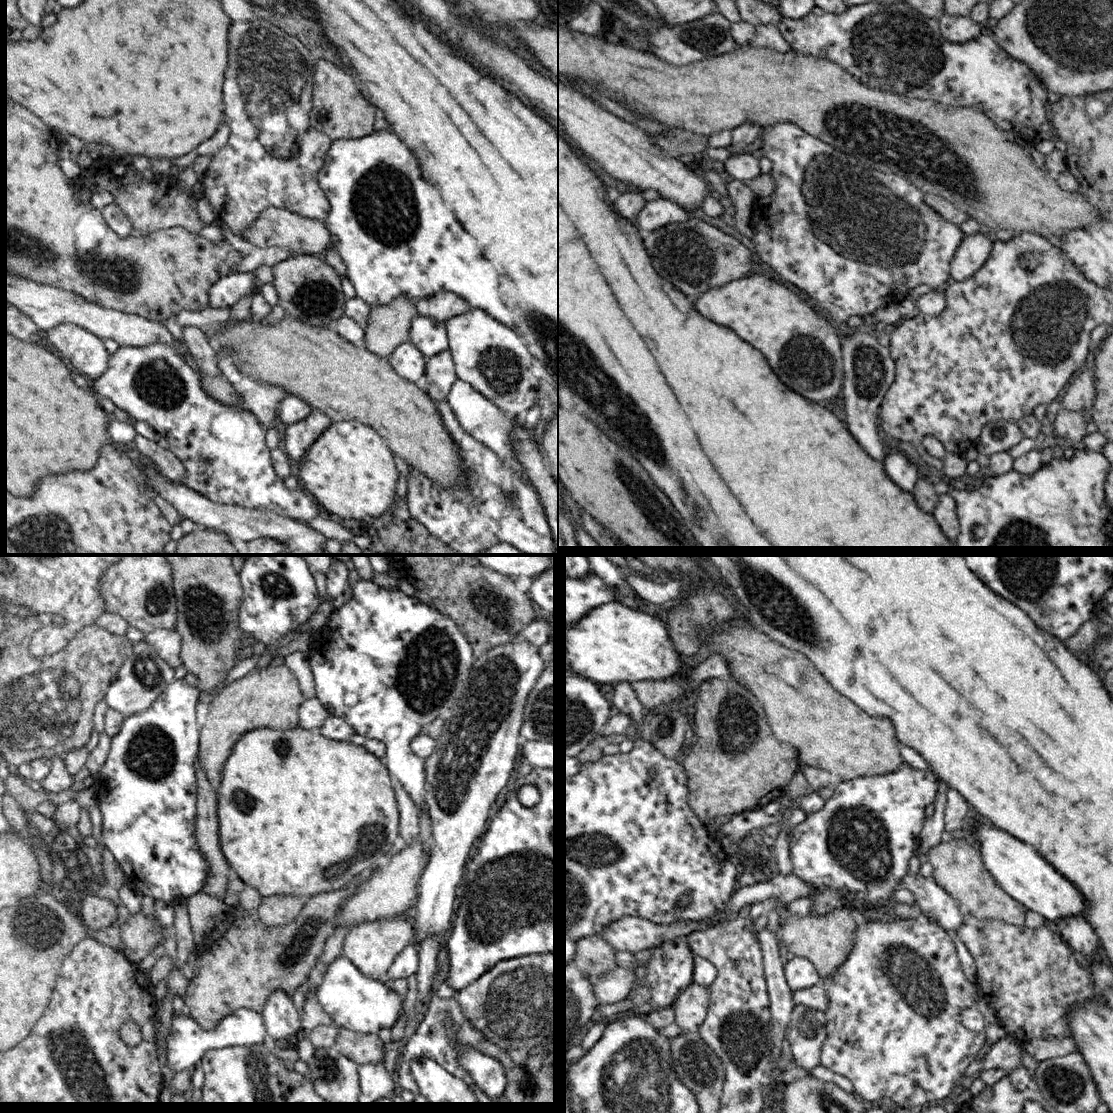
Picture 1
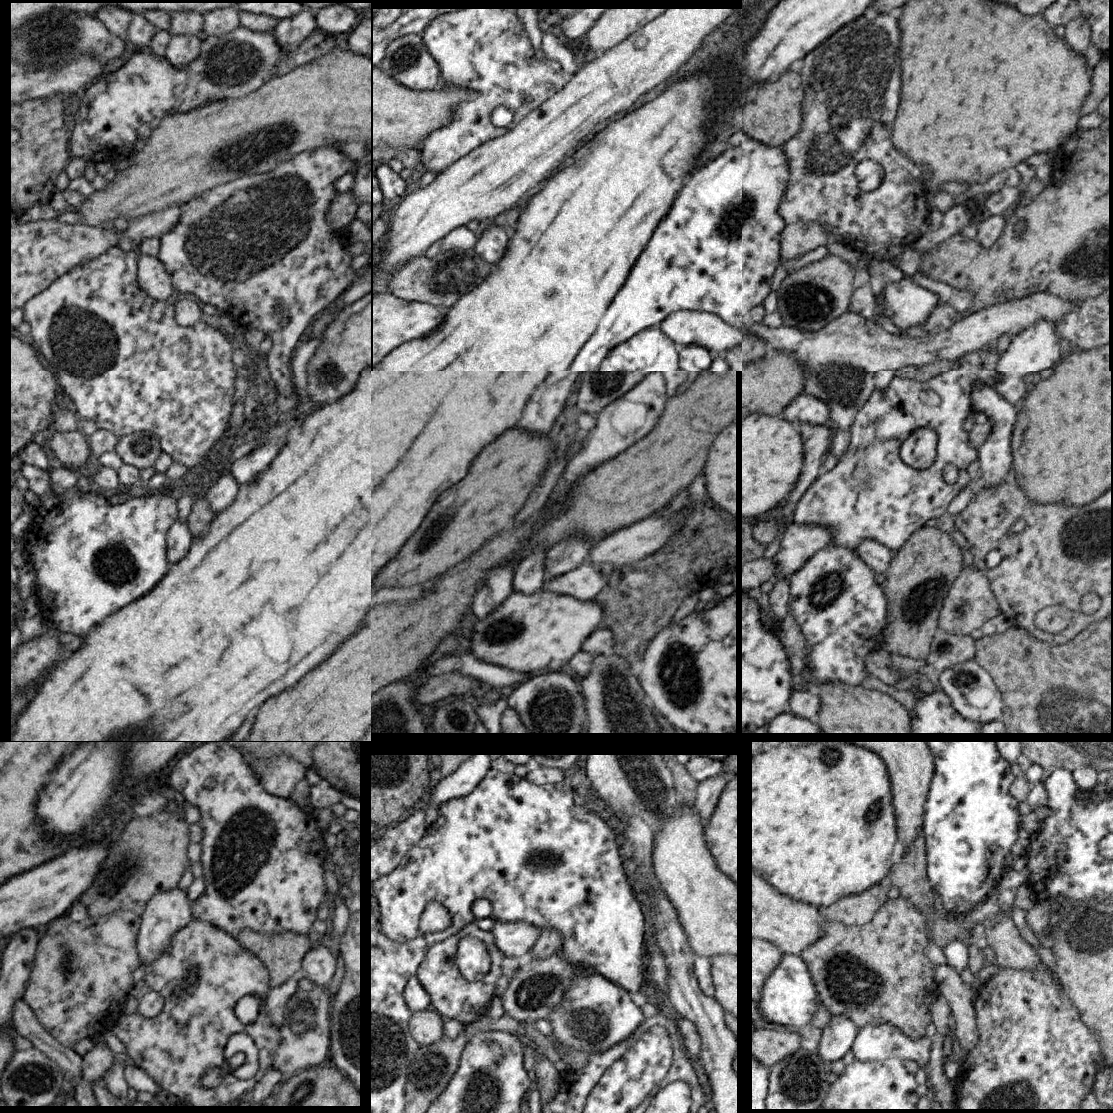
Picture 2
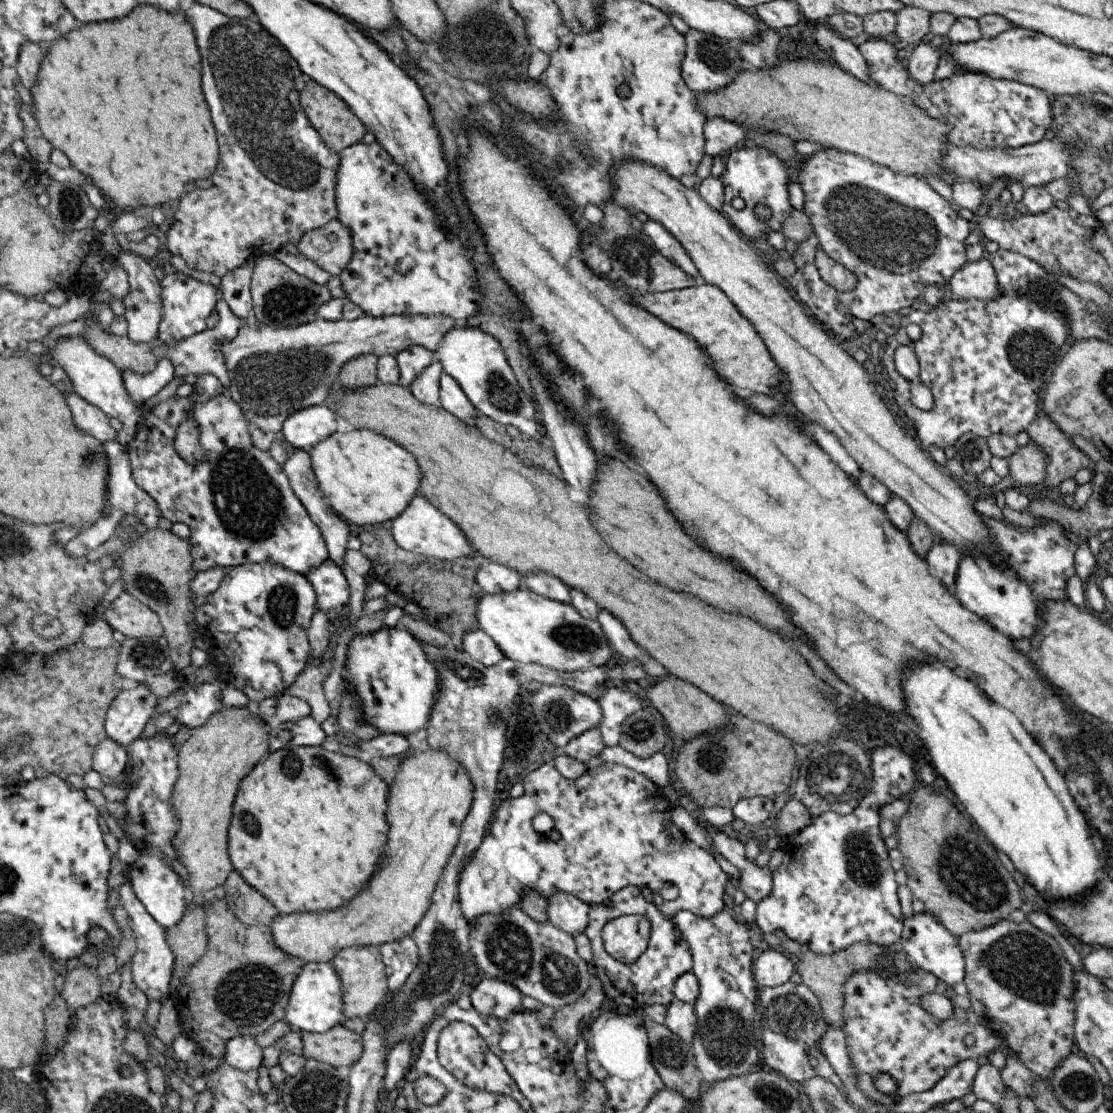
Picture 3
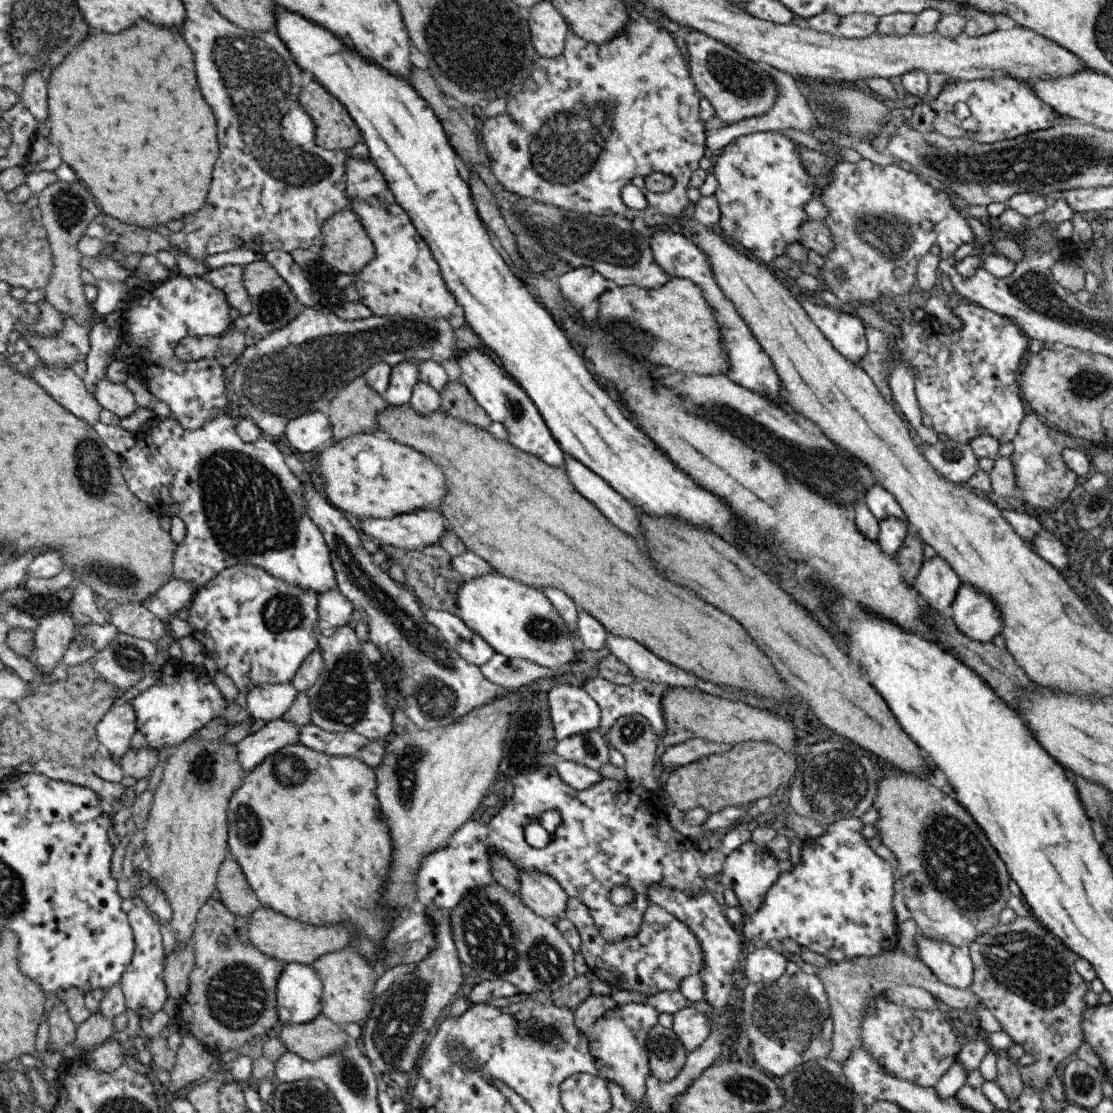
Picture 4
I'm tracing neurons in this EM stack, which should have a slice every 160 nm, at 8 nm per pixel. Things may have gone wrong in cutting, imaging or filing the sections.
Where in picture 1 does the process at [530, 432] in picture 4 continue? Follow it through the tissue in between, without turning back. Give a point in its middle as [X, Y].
[492, 358]

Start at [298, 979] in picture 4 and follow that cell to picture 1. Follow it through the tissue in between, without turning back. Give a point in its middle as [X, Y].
[365, 1005]

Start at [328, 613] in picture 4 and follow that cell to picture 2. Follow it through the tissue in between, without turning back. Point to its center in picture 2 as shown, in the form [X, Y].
[797, 544]

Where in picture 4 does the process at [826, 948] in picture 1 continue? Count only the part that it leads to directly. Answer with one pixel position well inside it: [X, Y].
[851, 986]

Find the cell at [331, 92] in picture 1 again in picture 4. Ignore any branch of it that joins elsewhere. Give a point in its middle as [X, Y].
[336, 130]

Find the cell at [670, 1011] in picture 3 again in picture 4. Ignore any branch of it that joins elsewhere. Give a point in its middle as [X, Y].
[691, 1027]

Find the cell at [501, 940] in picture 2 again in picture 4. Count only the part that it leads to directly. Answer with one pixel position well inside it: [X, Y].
[539, 892]

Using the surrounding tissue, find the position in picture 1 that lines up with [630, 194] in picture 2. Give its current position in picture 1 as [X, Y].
[489, 181]

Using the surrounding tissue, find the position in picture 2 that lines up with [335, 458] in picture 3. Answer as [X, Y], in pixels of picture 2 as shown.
[774, 449]

